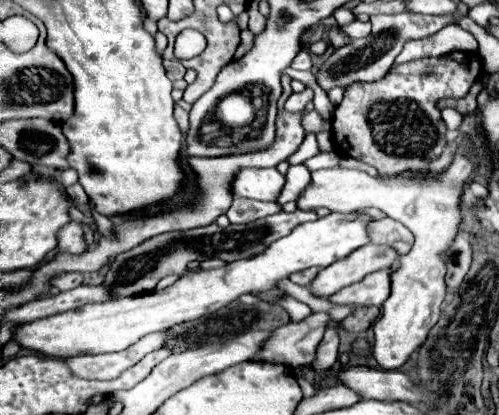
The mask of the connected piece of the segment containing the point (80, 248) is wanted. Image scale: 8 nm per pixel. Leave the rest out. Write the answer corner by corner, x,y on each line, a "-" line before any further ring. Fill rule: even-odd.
79,220
67,222
59,232
57,232
57,254
71,254
71,256
81,256
87,252
87,242
83,234
83,224

